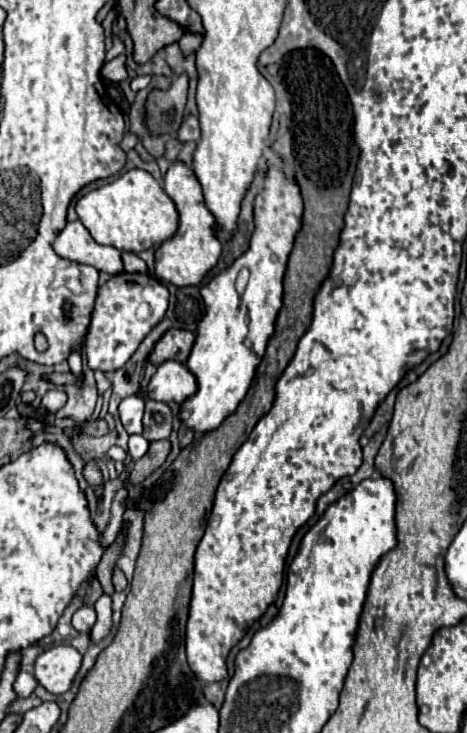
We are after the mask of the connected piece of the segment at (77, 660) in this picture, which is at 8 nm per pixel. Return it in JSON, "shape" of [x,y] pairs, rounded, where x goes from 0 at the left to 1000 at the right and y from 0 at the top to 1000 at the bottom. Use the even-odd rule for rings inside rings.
{"shape":[[[118,881],[75,900],[75,925],[109,947],[139,947],[173,911],[173,892],[156,881]]]}

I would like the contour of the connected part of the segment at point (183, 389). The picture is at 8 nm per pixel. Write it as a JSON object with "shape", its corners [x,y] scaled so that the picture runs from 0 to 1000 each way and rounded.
{"shape":[[[358,491],[340,497],[332,513],[319,521],[319,543],[340,548],[392,551],[422,535],[422,518],[396,497]]]}

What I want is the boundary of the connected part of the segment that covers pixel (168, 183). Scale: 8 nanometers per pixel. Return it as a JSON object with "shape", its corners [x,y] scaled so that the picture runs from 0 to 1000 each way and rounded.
{"shape":[[[379,218],[362,226],[349,243],[349,259],[375,276],[383,289],[383,314],[370,325],[353,327],[340,341],[332,344],[332,377],[345,385],[366,385],[375,390],[409,390],[426,387],[435,377],[465,360],[473,349],[473,325],[465,322],[465,300],[439,281],[435,259],[418,235],[396,221]]]}

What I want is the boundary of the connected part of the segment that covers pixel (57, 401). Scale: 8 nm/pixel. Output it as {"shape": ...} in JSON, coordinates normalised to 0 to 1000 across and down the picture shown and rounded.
{"shape":[[[105,532],[96,540],[92,540],[92,554],[118,565],[131,554],[139,554],[139,535],[135,532]]]}

